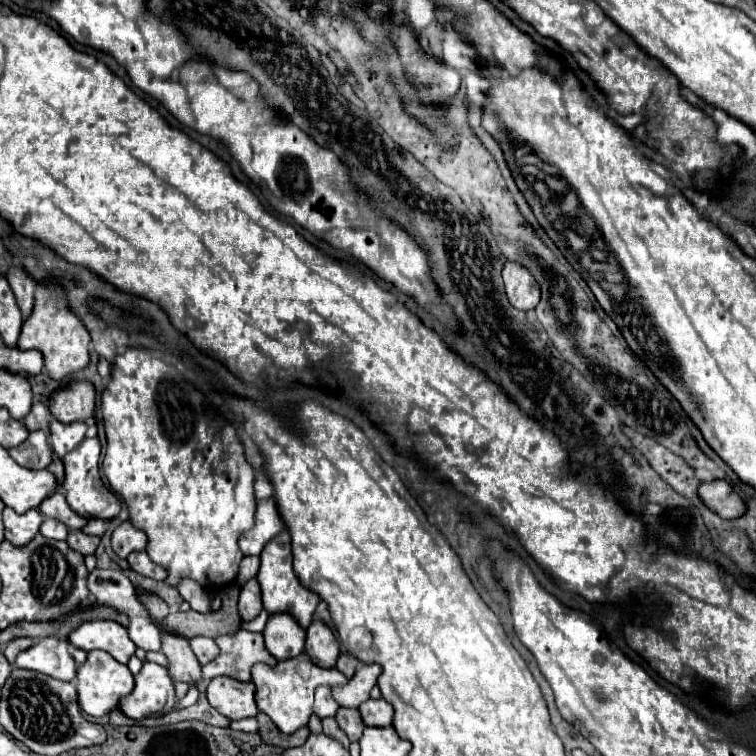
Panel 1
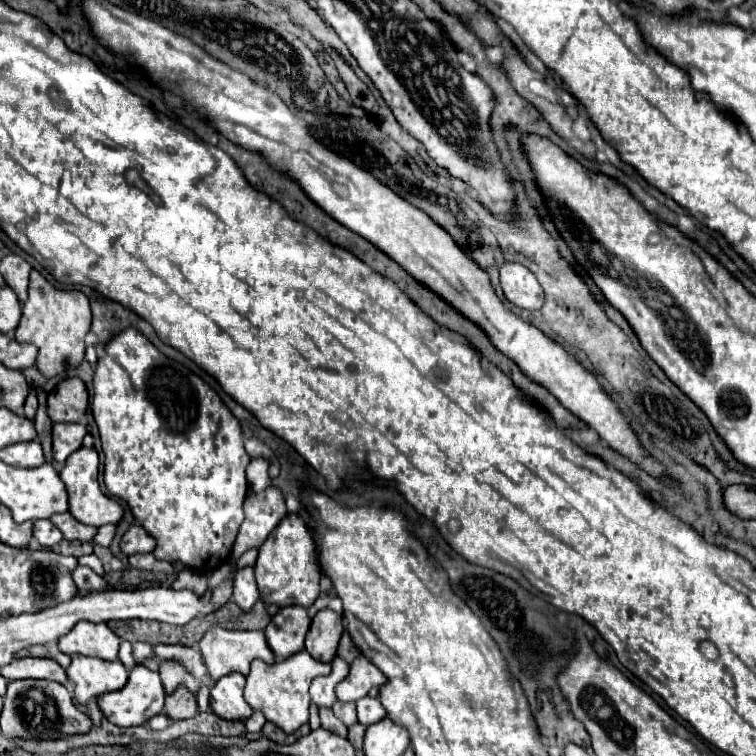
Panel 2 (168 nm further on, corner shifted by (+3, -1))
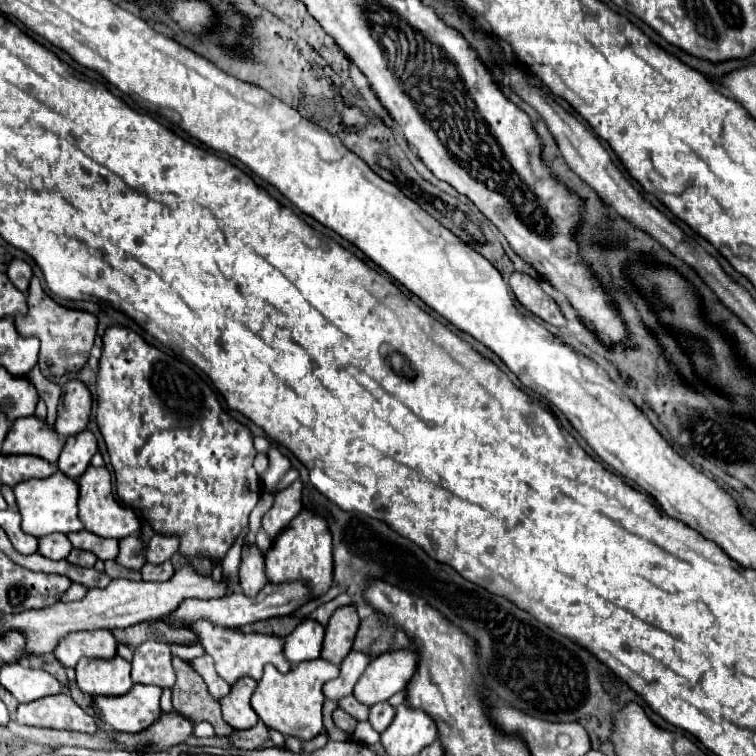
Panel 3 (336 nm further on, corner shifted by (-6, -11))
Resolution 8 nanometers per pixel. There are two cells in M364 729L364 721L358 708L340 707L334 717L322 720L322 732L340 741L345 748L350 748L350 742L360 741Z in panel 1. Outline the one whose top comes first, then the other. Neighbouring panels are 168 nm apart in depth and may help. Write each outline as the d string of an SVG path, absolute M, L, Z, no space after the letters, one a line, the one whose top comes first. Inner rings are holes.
M340 707L334 719L337 720L339 728L345 732L350 742L360 741L365 725L358 708Z
M326 717L326 719L322 720L322 732L328 735L328 737L340 741L343 747L350 748L349 738L347 738L345 732L339 728L339 724L337 724L337 720L334 719L334 717Z

